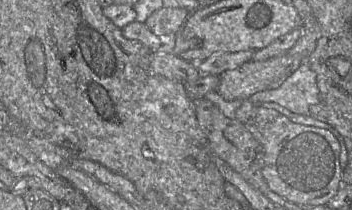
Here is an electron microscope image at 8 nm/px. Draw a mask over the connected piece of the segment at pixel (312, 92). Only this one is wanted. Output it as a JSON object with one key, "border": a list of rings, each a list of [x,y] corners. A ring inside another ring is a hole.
{"border":[[[307,63],[301,64],[278,88],[253,94],[249,100],[254,103],[276,103],[295,114],[308,115],[309,107],[318,102],[319,89],[316,74]]]}

